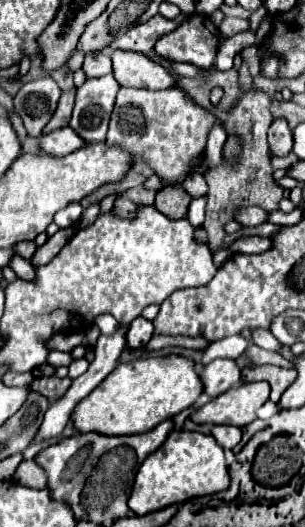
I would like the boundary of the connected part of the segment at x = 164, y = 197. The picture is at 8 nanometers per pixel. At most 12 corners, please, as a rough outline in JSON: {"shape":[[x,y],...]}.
{"shape":[[180,187],[156,193],[156,209],[184,219],[192,197]]}

